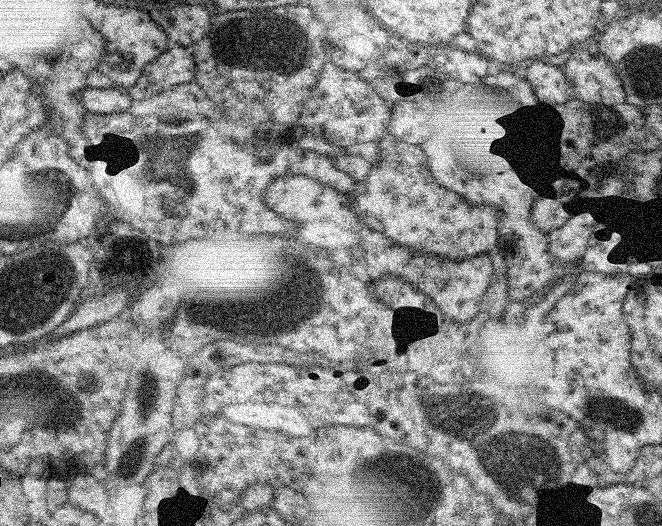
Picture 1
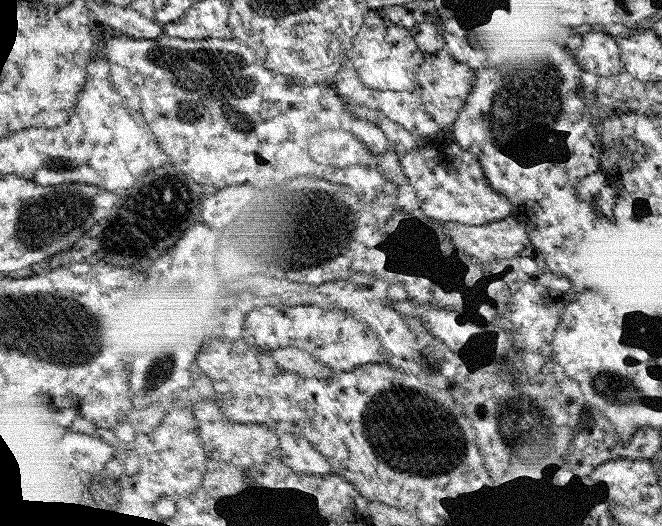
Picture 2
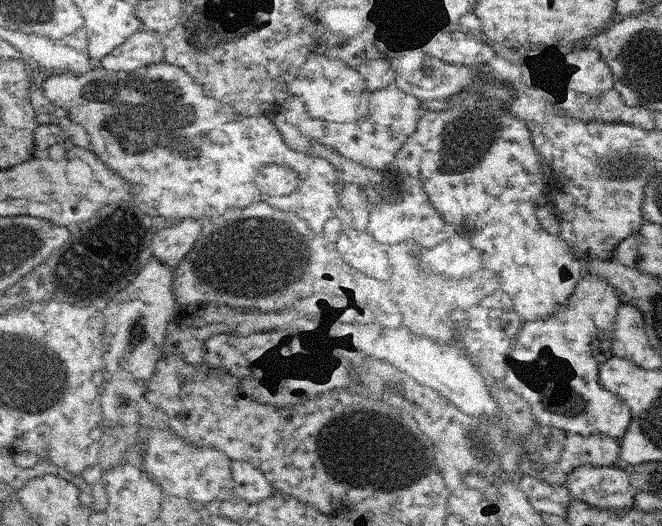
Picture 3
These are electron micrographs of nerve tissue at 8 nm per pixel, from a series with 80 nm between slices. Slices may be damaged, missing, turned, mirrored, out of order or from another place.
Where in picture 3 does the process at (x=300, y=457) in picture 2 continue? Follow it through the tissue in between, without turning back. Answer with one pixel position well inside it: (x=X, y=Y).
(x=249, y=482)

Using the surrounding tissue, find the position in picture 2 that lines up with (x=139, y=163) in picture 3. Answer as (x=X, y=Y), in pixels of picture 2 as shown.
(x=191, y=132)

